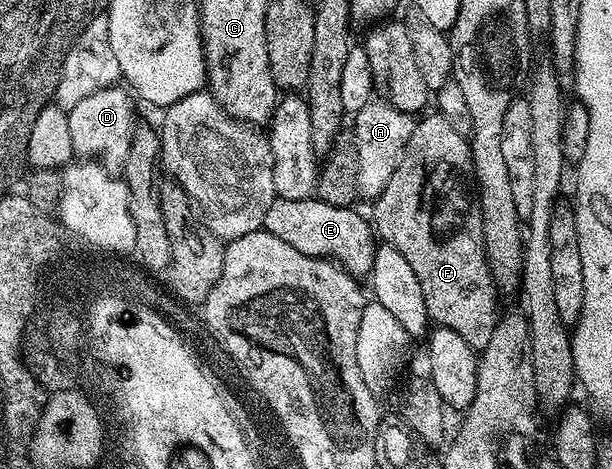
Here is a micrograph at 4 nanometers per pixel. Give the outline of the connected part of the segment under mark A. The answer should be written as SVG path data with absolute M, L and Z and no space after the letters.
M373 99L362 107L362 111L354 114L356 121L356 158L358 159L358 194L361 198L374 199L382 195L386 183L398 171L398 163L404 154L406 143L410 143L410 135L414 135L417 118L410 113L398 111L389 105L387 100Z

